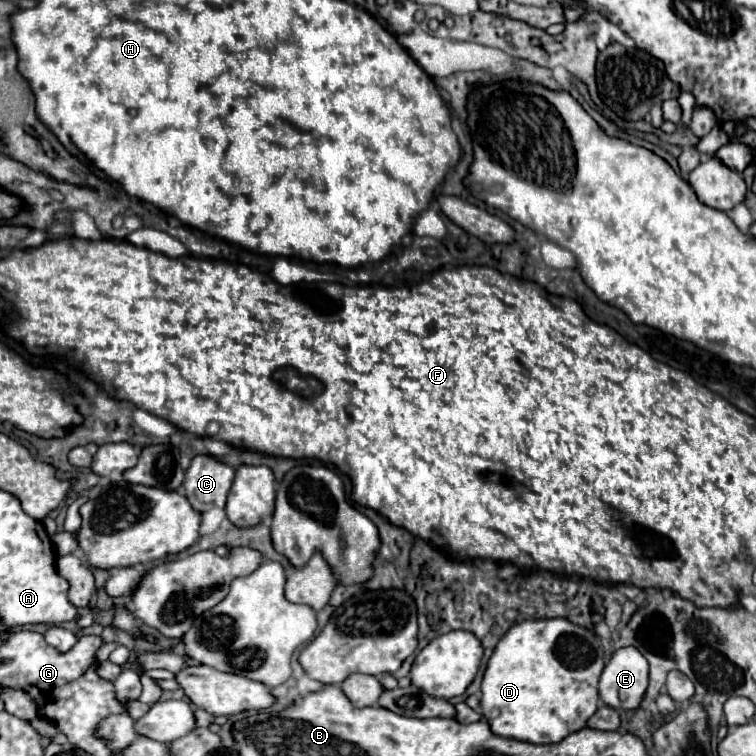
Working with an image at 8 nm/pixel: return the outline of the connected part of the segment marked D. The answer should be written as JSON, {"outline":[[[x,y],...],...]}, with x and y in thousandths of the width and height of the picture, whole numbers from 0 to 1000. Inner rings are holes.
{"outline":[[[750,817],[697,820],[679,828],[657,852],[636,905],[636,944],[649,966],[665,976],[681,976],[705,984],[742,981],[753,971],[776,960],[776,952],[792,937],[790,905],[800,881],[800,865],[792,844]]]}

